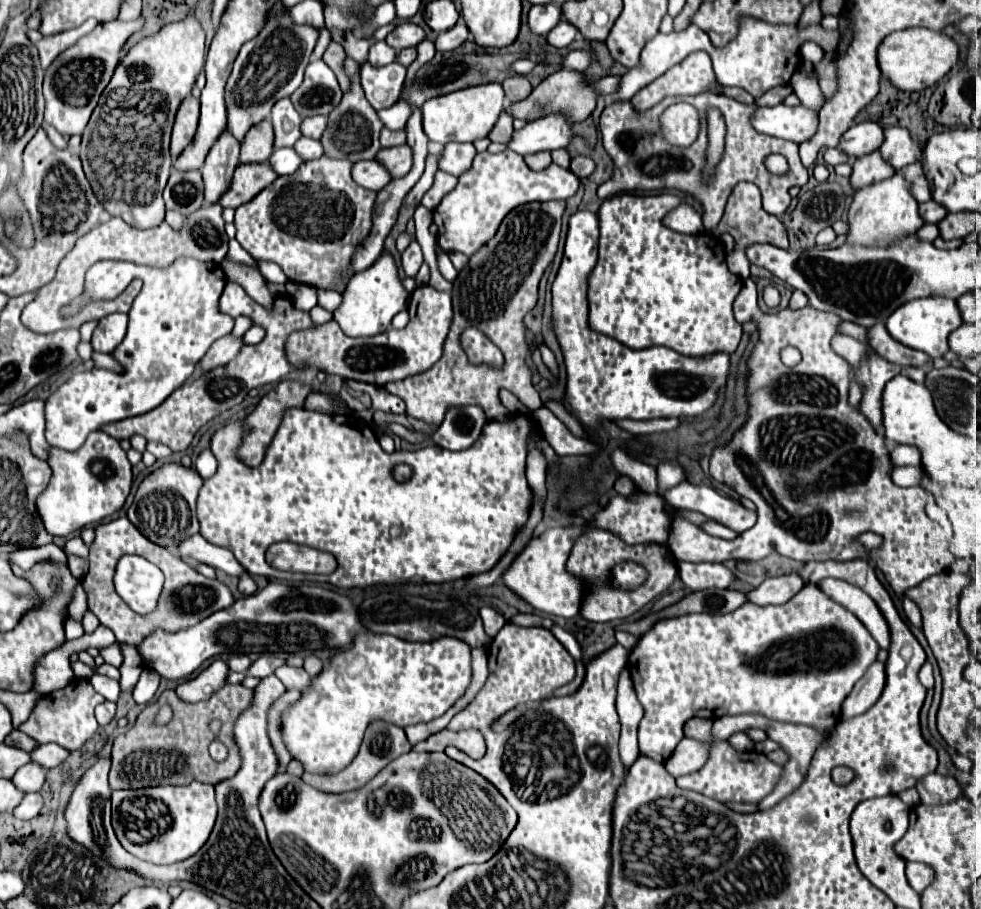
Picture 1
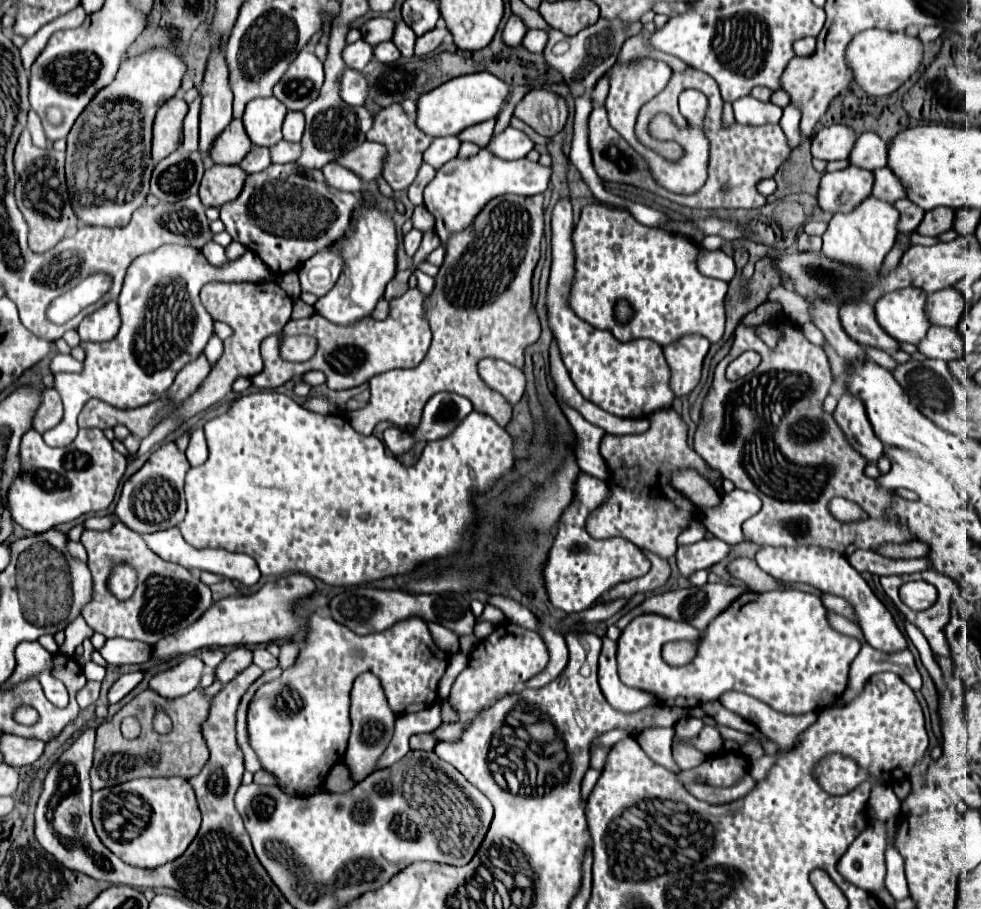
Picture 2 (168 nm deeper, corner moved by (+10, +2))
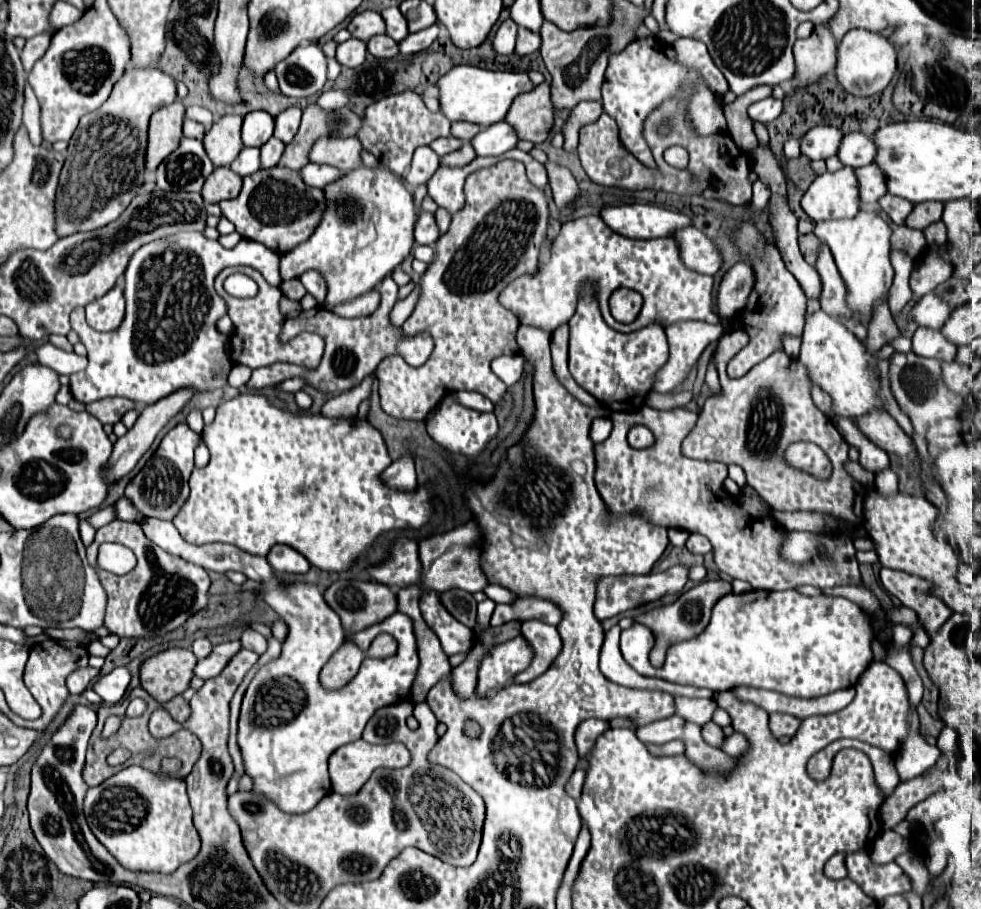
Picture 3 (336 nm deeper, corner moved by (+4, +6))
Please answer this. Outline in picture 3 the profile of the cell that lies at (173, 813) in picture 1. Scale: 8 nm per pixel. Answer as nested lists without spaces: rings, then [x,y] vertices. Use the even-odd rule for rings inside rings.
[[[141,766],[123,768],[115,776],[107,778],[103,784],[87,790],[83,812],[97,840],[129,870],[171,874],[181,864],[193,860],[201,846],[199,832],[193,824],[193,810],[187,798],[187,784],[183,778],[173,778],[169,774],[155,774]]]

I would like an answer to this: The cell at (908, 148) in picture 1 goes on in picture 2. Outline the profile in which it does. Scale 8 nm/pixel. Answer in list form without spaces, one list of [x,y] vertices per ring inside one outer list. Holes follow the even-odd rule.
[[[875,132],[859,134],[849,154],[849,164],[863,170],[877,170],[887,166],[887,142],[883,142]]]

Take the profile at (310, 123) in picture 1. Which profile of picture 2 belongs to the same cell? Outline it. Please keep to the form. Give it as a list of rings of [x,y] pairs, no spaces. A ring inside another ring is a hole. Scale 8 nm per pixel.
[[[287,112],[283,122],[283,140],[287,142],[299,142],[305,128],[305,116],[303,112]]]

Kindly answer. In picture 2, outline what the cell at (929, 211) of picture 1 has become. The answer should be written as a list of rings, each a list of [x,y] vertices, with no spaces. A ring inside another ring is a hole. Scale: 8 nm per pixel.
[[[897,200],[893,202],[893,206],[899,210],[899,222],[897,222],[897,232],[899,234],[909,234],[915,232],[917,224],[921,222],[921,216],[925,214],[921,208],[917,208],[913,202],[909,200]]]

